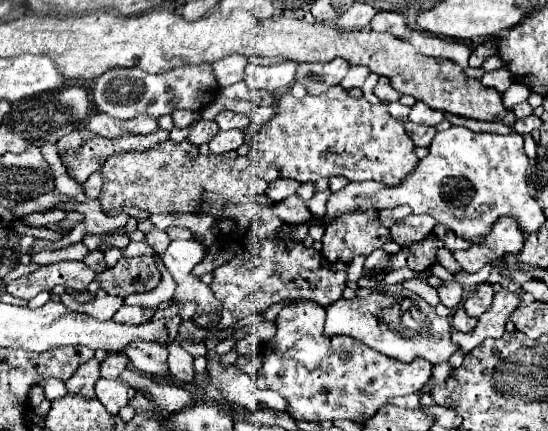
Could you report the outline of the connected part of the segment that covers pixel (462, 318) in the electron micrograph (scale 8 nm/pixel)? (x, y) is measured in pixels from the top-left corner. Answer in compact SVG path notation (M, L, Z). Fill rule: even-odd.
M456 308L454 314L452 314L452 326L456 330L464 330L464 332L472 332L472 328L476 328L476 318L470 318L462 308Z

